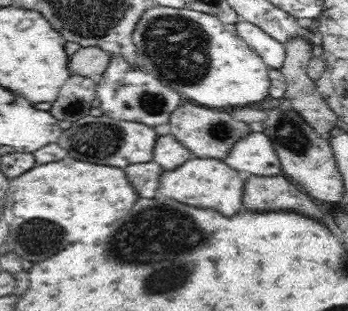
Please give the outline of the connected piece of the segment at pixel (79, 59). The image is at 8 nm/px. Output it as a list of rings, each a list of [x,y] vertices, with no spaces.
[[[82,47],[70,58],[68,66],[73,74],[90,77],[96,82],[105,73],[111,54],[97,47]]]

